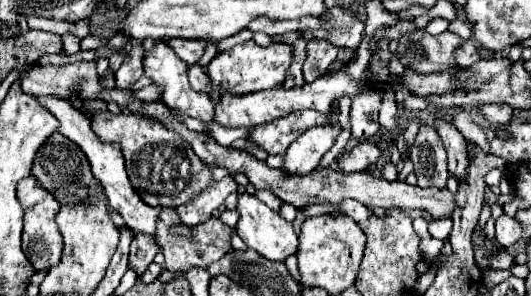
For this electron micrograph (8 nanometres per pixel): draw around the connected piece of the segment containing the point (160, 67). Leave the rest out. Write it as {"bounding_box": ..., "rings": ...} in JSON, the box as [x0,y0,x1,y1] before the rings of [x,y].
{"bounding_box":[144,43,214,123],"rings":[[[158,43],[144,57],[146,57],[146,63],[144,63],[146,65],[146,71],[144,71],[144,75],[146,77],[152,77],[154,79],[154,85],[162,87],[162,101],[170,109],[176,109],[176,111],[180,111],[182,115],[188,115],[188,117],[196,117],[196,119],[200,119],[204,123],[212,123],[214,121],[214,101],[212,101],[212,97],[192,91],[192,87],[188,83],[188,75],[186,75],[188,65],[182,63],[176,57],[176,53],[174,53],[172,47],[168,47],[164,43]]]}

